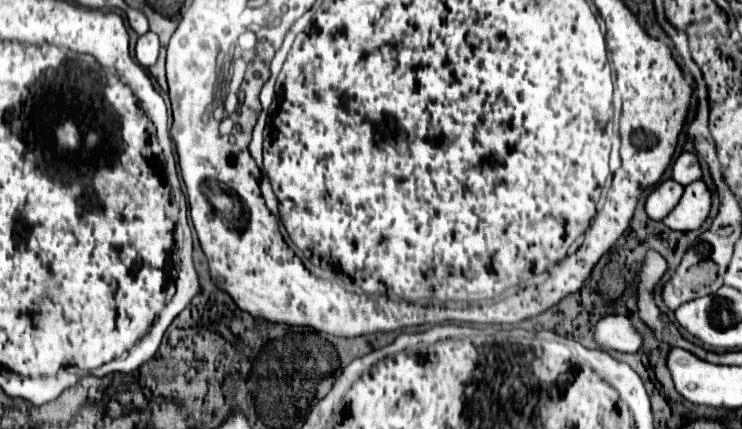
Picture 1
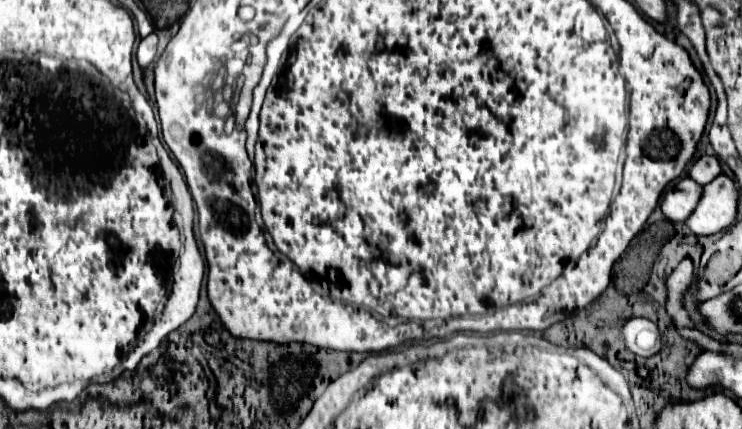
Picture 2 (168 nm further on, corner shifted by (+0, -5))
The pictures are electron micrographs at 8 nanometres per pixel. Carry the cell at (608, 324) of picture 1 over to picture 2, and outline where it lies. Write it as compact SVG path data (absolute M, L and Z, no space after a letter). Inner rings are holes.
M644 317L630 319L624 325L622 335L624 335L626 347L640 357L652 357L662 349L660 327L650 319L644 319Z

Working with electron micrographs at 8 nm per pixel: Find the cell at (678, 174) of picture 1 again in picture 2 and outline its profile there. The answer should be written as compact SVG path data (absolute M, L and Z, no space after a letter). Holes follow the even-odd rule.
M704 155L700 157L688 171L688 175L698 181L700 185L706 185L708 181L716 179L720 175L720 159L716 155Z

